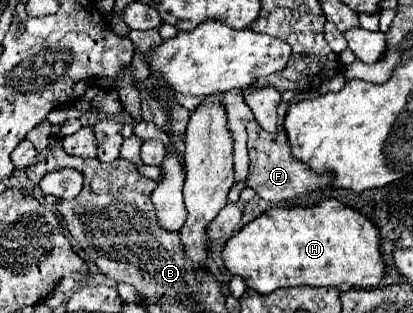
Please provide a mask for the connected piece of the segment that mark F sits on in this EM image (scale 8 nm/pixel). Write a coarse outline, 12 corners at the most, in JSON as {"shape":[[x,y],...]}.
{"shape":[[284,130],[248,132],[248,188],[284,202],[326,188],[292,160]]}

